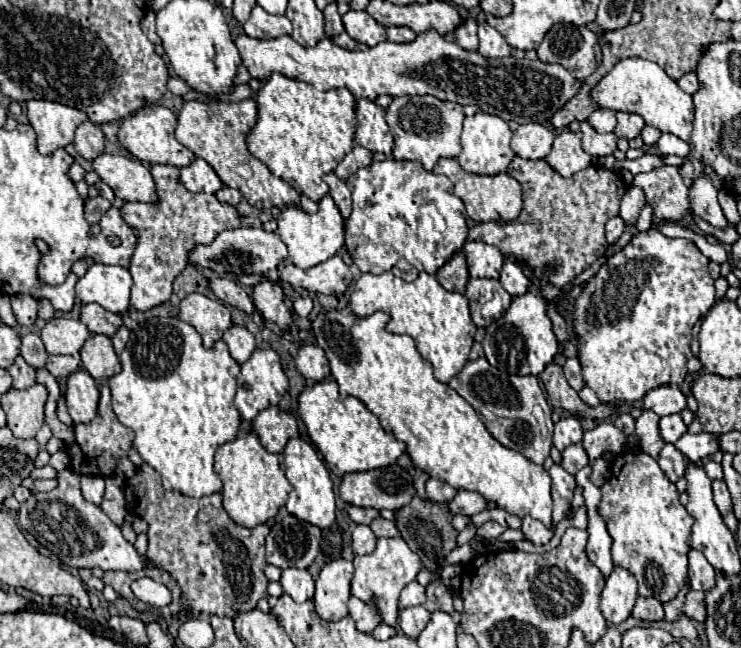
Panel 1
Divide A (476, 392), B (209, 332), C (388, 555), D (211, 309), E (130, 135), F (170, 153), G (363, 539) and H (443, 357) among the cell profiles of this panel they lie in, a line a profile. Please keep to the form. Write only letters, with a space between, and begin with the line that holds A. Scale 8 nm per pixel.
A
B D
C
E F
G
H

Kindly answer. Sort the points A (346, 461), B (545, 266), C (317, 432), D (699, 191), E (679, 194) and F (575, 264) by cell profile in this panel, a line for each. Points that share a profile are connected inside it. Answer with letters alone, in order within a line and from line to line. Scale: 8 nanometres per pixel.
A C
B F
D
E

